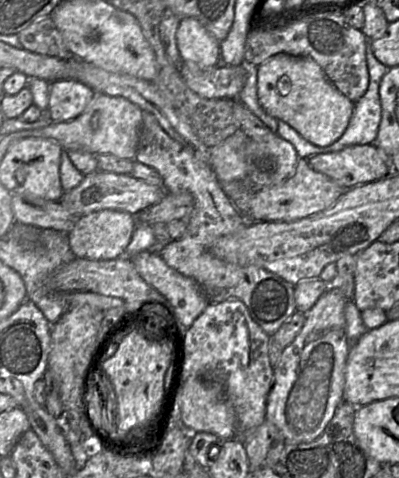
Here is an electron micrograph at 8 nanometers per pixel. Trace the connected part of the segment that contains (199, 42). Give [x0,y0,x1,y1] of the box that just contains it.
[176,19,220,67]

